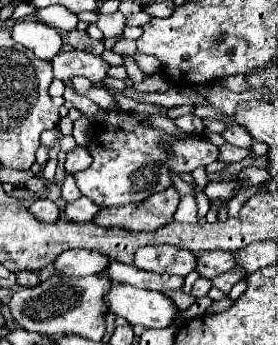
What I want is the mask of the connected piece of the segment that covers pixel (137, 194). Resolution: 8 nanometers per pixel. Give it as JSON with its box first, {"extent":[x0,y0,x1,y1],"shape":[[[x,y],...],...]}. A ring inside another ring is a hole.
{"extent":[71,78,219,208],"shape":[[[71,78],[71,84],[75,92],[91,98],[99,108],[107,112],[105,120],[101,122],[101,130],[85,146],[93,156],[93,164],[73,174],[81,194],[91,198],[97,206],[107,208],[141,202],[151,194],[173,186],[171,174],[191,174],[195,168],[205,168],[219,158],[219,148],[207,142],[203,136],[187,134],[185,138],[177,138],[175,134],[153,128],[145,118],[137,114],[123,112],[115,96],[105,86],[93,86],[85,78]],[[163,142],[169,142],[171,148],[165,150],[161,146]]]}

